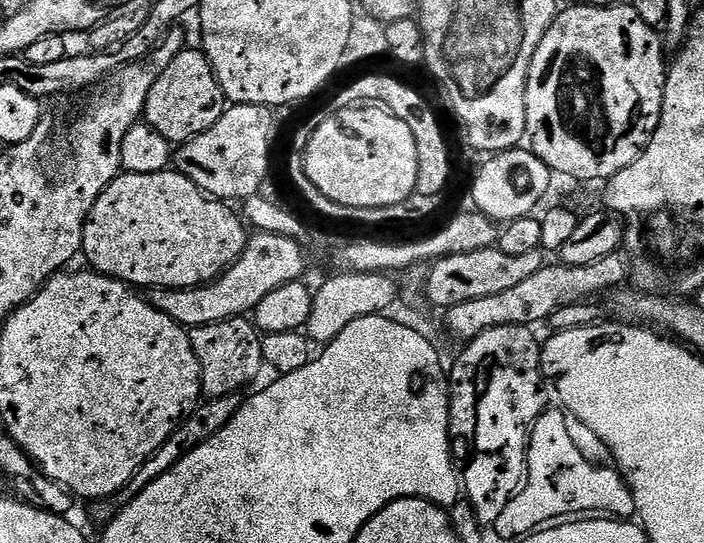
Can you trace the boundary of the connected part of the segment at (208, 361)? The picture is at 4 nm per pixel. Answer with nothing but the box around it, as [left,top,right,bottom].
[188,318,265,398]

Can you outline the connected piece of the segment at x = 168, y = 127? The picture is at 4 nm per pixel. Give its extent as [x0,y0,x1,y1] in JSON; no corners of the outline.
[143,50,225,146]

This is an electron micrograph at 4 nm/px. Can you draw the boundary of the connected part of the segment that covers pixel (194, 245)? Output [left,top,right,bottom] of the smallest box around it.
[83,172,250,290]

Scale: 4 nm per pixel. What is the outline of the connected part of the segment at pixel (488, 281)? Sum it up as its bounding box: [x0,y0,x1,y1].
[424,246,546,310]

